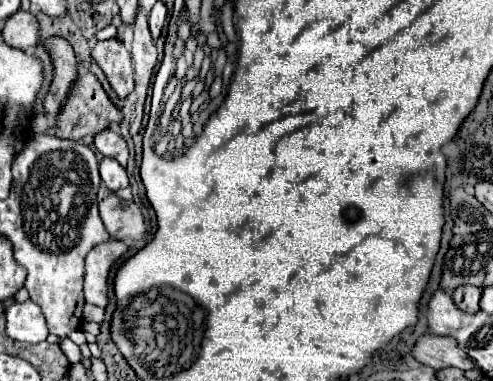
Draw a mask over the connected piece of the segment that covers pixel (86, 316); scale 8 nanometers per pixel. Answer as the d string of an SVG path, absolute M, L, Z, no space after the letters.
M86 303L83 309L83 321L85 322L96 322L98 324L101 324L104 320L104 314L105 310L98 307L94 306L91 304Z

